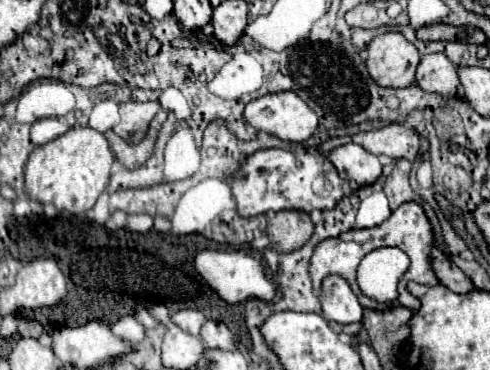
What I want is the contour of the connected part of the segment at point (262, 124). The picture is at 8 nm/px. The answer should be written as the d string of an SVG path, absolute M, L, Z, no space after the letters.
M292 91L266 95L266 97L260 97L252 103L248 103L242 117L256 131L264 131L282 141L292 141L292 143L302 143L302 141L310 139L318 127L316 113L312 113L312 109L308 109L308 105L304 105L304 101L300 101L300 97L296 97L296 93L292 93Z

